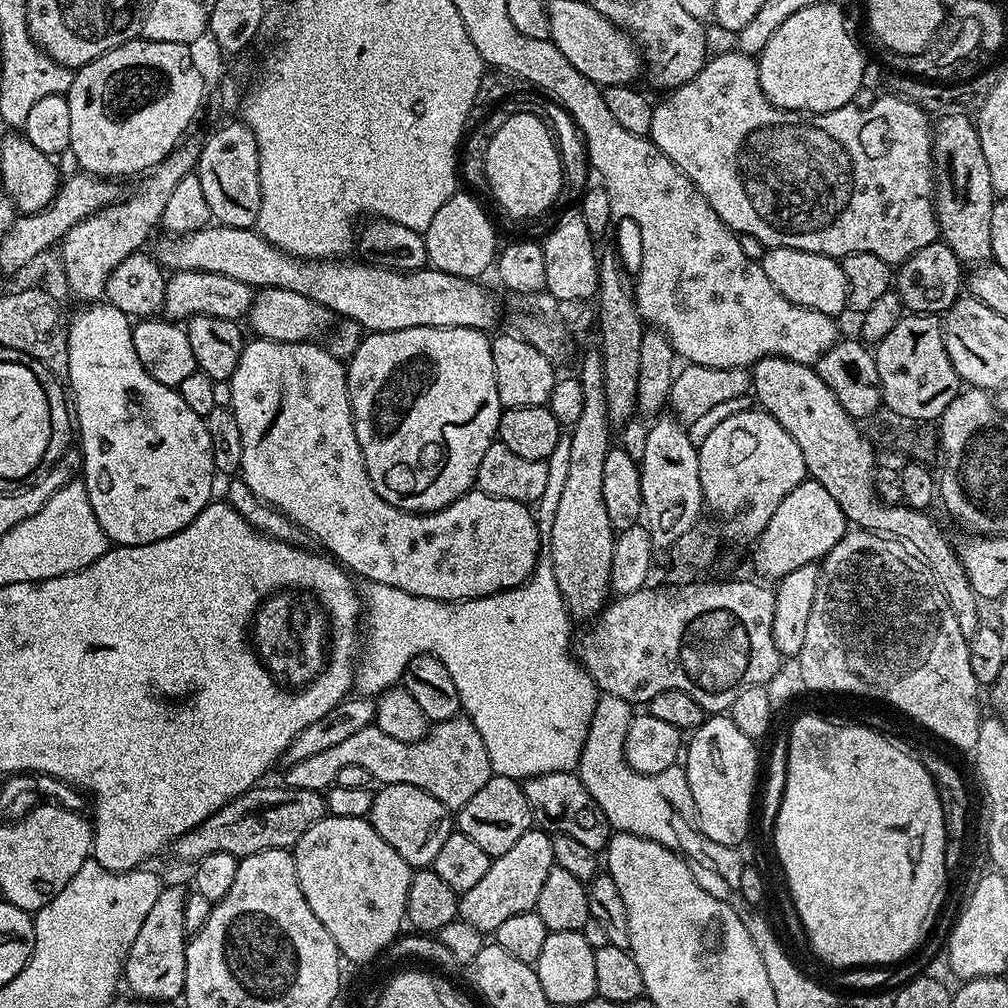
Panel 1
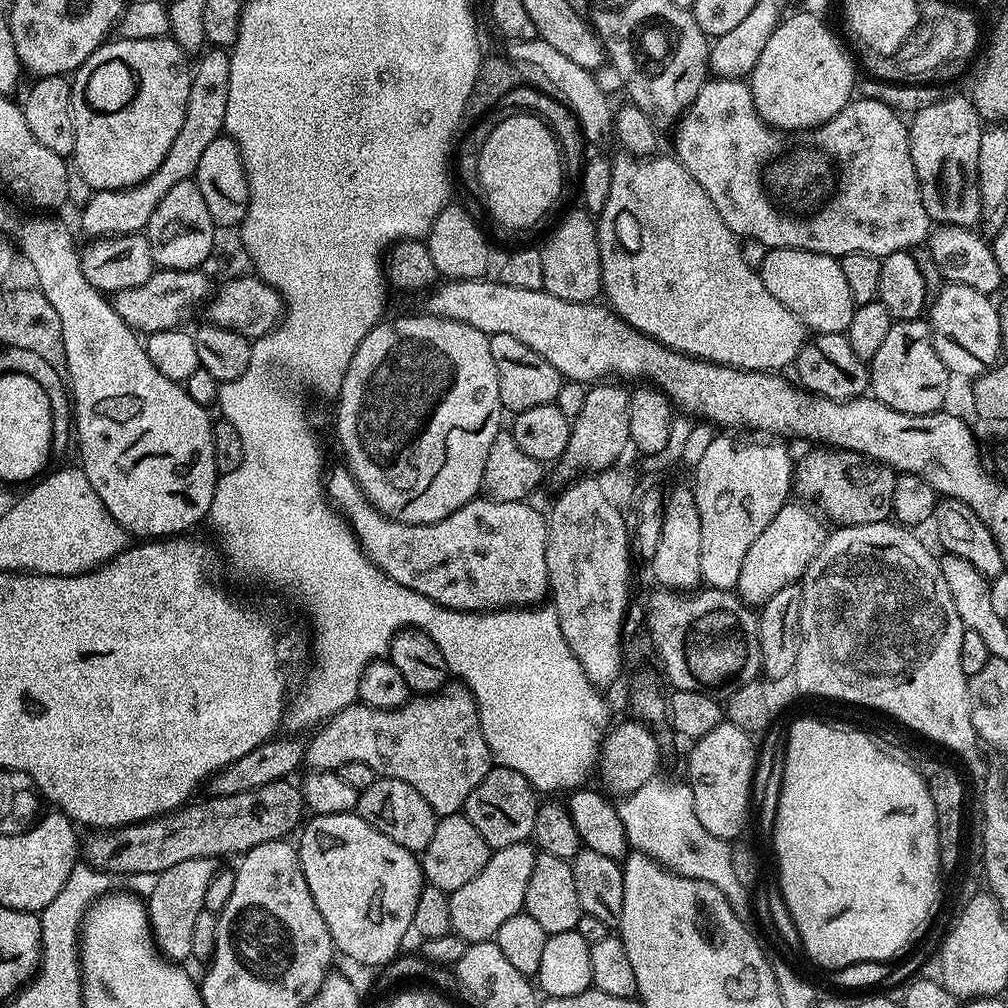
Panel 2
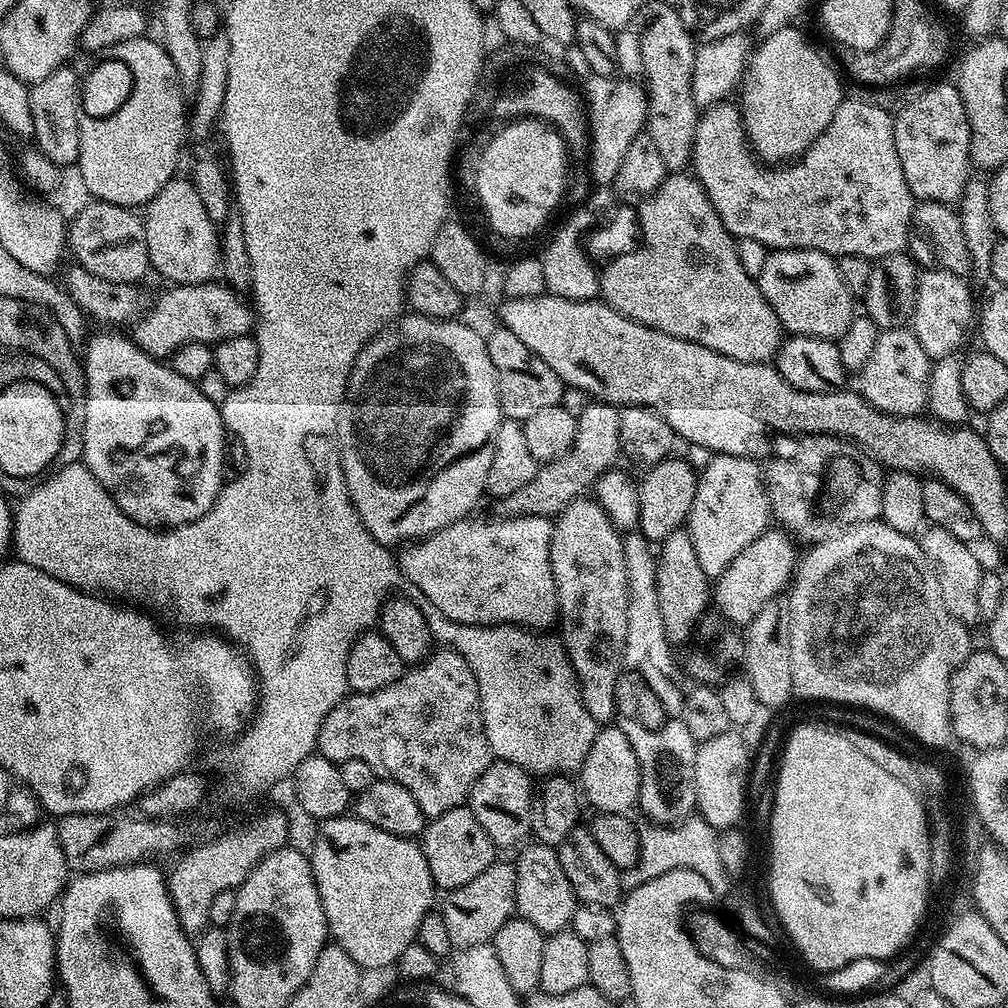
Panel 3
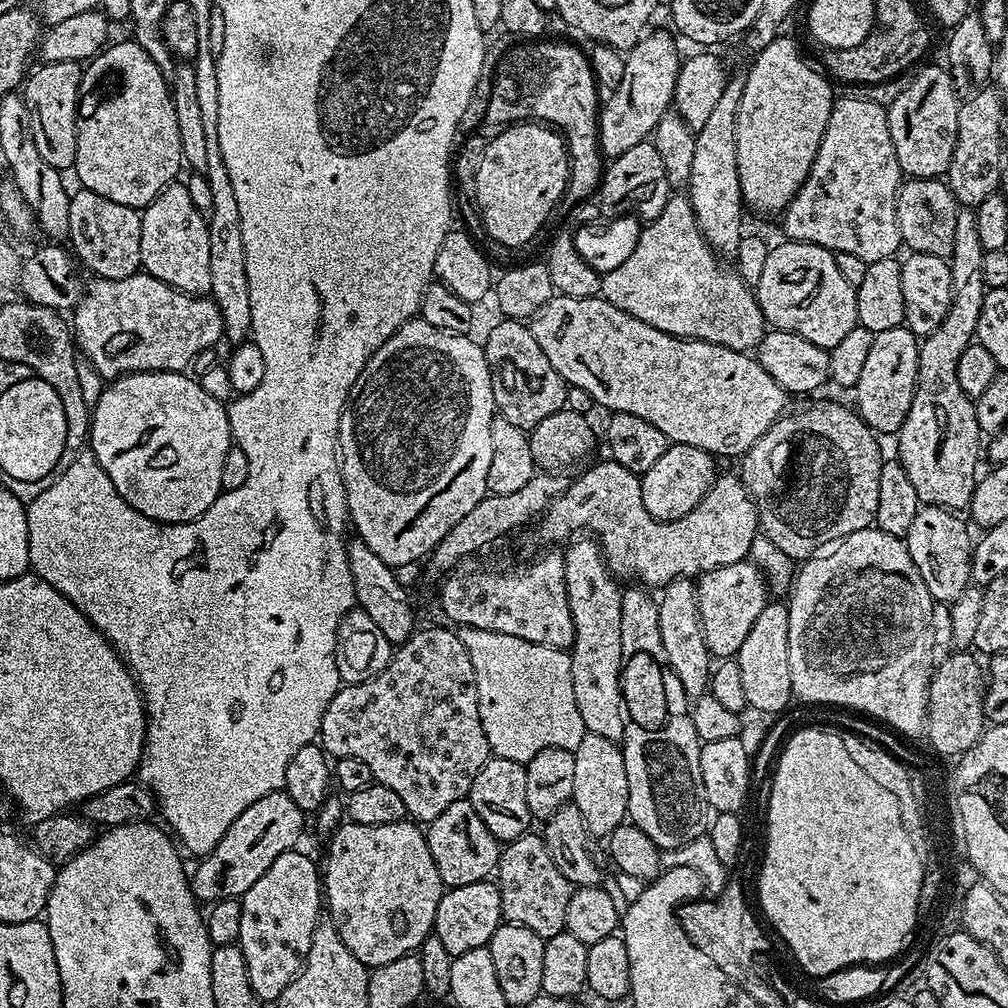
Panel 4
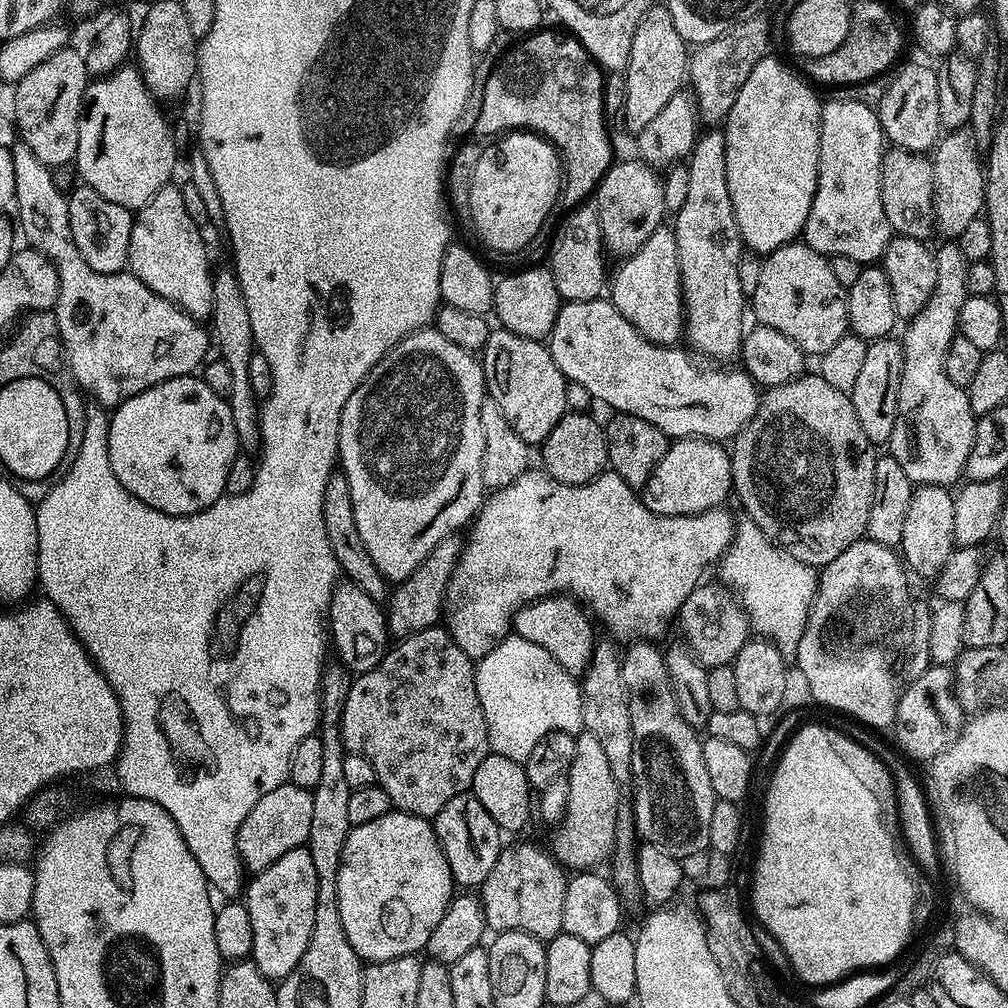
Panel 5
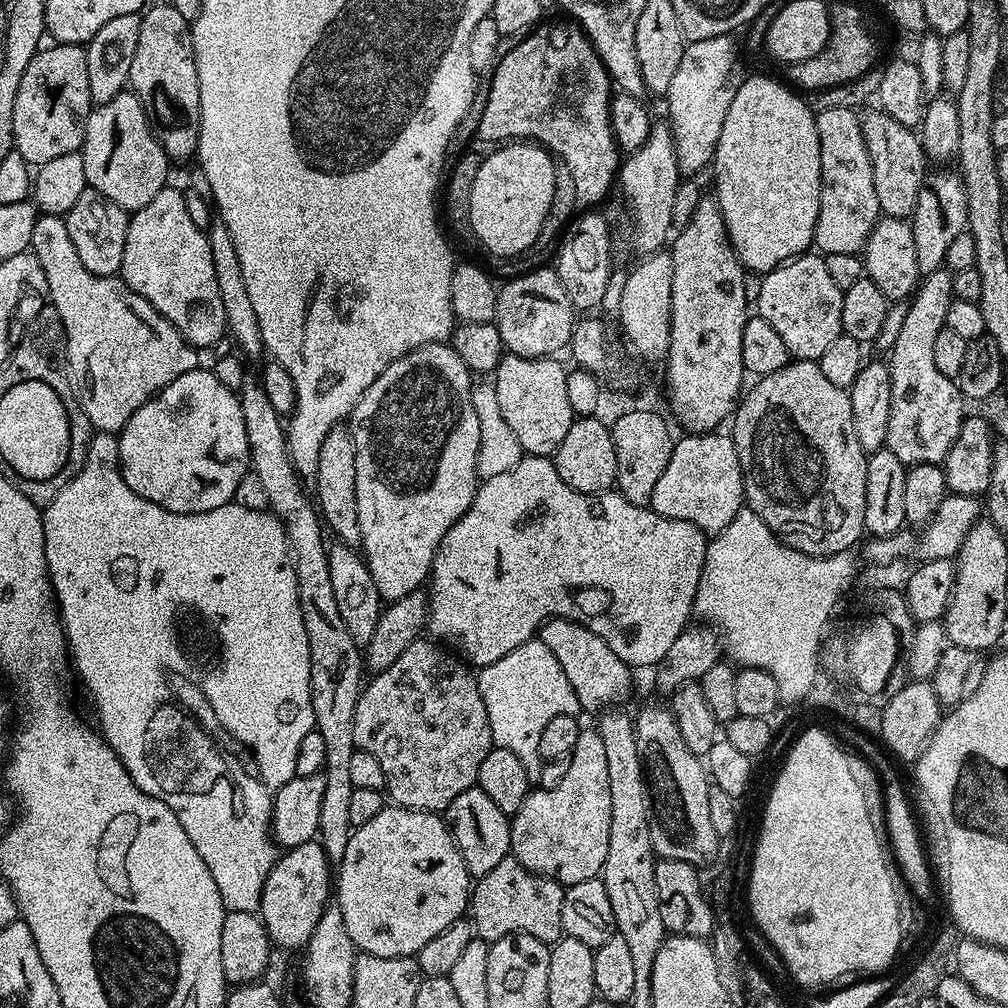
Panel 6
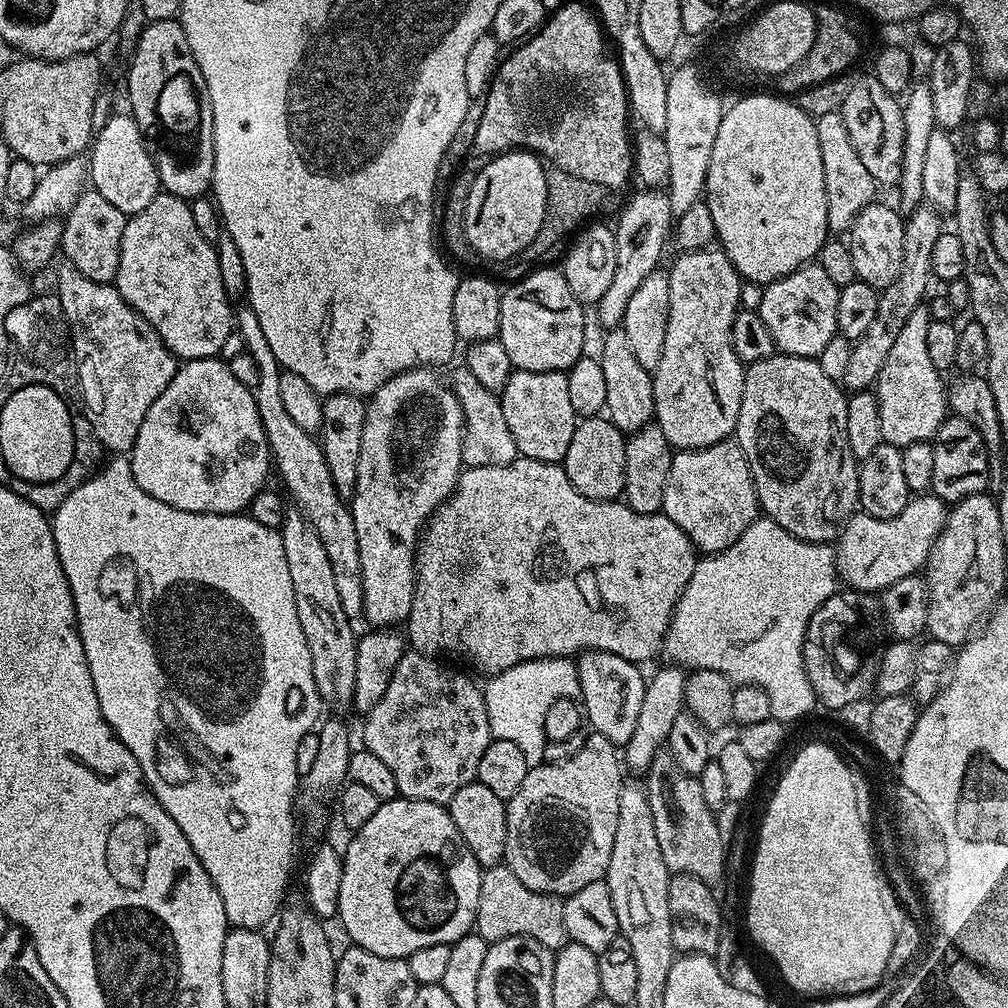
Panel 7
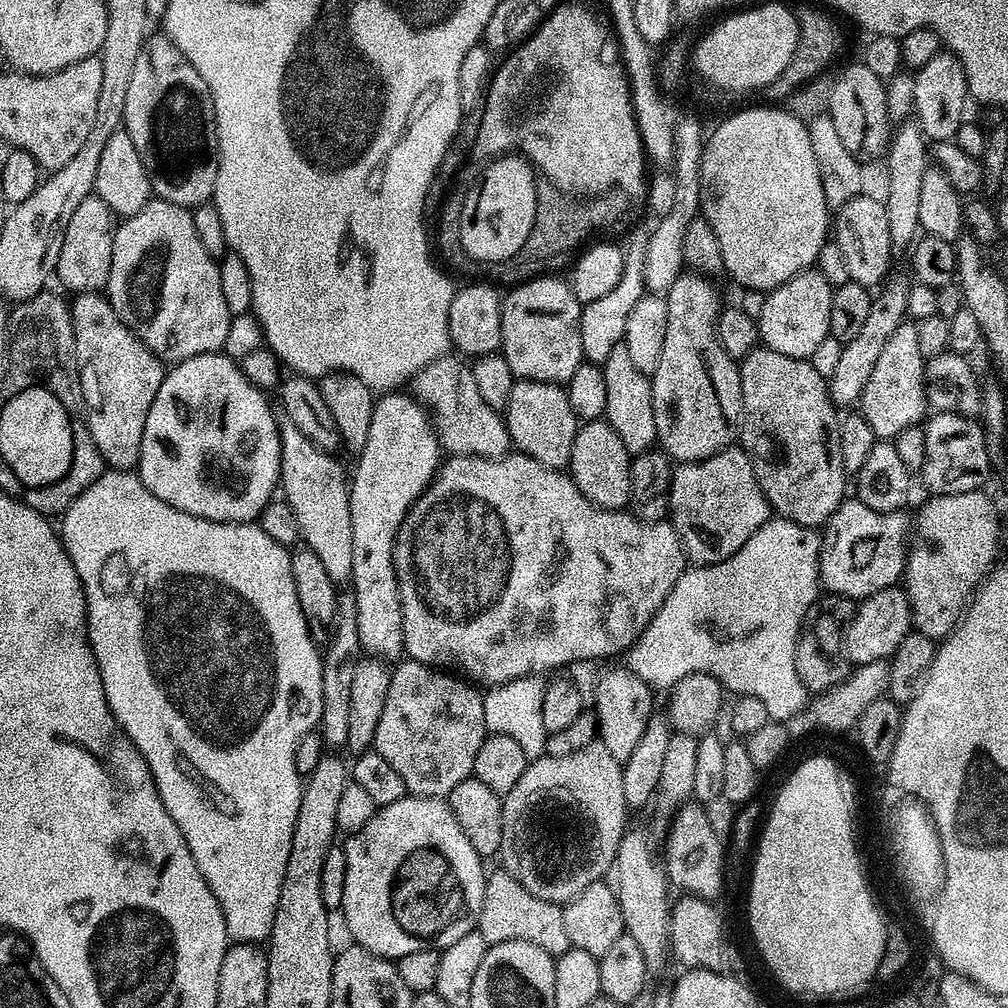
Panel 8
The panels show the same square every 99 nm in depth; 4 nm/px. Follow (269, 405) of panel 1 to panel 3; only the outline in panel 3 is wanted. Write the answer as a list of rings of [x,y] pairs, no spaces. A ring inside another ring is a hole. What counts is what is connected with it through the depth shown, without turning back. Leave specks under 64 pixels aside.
[[[509,516],[488,520],[465,518],[455,520],[448,528],[443,528],[433,536],[409,543],[399,553],[400,572],[446,618],[459,624],[511,624],[529,630],[544,630],[557,623],[560,615],[558,594],[554,574],[550,566],[550,542],[552,541],[553,521],[546,516]]]

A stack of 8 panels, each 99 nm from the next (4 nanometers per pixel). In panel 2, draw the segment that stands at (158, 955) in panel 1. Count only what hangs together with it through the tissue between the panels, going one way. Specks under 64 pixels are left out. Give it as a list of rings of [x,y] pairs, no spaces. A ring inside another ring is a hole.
[[[190,858],[190,862],[178,862],[170,870],[159,873],[154,890],[147,893],[148,921],[152,927],[152,938],[162,955],[173,962],[184,962],[192,956],[192,935],[198,914],[204,911],[206,886],[216,877],[218,865],[215,859]]]

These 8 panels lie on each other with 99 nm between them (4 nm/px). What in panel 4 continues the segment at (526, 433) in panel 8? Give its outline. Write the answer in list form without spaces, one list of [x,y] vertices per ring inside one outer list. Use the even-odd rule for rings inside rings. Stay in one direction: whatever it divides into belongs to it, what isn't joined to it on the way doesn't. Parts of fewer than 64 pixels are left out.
[[[497,319],[497,324],[482,340],[484,356],[492,369],[492,393],[496,403],[496,412],[505,416],[514,426],[530,430],[542,422],[542,418],[550,418],[550,414],[565,407],[564,399],[568,388],[564,379],[550,366],[550,358],[542,354],[542,346],[538,346],[538,338],[534,338],[531,327],[523,320]]]

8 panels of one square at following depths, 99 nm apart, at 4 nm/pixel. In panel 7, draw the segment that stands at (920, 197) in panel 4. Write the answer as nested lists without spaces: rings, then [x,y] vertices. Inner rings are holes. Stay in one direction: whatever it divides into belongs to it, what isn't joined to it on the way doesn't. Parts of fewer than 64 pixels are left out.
[[[867,74],[852,80],[839,113],[854,150],[858,150],[858,158],[862,158],[877,185],[899,185],[904,145],[904,110],[901,101],[889,93],[876,76]]]

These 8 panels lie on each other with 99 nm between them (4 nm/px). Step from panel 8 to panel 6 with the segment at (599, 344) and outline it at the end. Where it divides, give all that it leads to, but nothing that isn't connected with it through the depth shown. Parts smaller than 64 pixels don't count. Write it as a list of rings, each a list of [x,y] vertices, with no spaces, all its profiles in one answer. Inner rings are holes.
[[[664,122],[653,123],[645,144],[631,153],[618,169],[618,188],[624,191],[632,207],[632,216],[636,219],[636,248],[640,254],[659,252],[669,243],[674,228],[674,194],[681,182],[682,173],[678,166],[671,127]]]

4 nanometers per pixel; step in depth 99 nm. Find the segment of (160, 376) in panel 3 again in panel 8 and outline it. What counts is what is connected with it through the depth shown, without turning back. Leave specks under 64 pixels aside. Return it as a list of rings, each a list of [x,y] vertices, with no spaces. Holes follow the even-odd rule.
[[[223,351],[198,354],[194,358],[173,363],[165,371],[162,386],[154,398],[154,406],[150,406],[150,414],[146,414],[146,430],[142,434],[138,465],[140,480],[155,496],[162,498],[162,502],[174,506],[174,510],[182,510],[203,520],[213,520],[216,524],[247,524],[255,521],[269,500],[273,499],[275,492],[272,491],[277,491],[280,483],[280,429],[276,426],[277,413],[272,412],[268,400],[265,393],[249,382],[239,363],[225,356]]]

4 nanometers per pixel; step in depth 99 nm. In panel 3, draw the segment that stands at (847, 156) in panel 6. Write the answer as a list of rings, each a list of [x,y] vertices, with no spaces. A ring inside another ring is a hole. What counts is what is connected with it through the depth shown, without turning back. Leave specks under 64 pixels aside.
[[[841,99],[830,126],[826,126],[823,134],[805,150],[803,156],[775,170],[761,163],[752,151],[744,135],[739,107],[732,102],[714,104],[703,109],[697,119],[691,167],[706,190],[718,218],[722,218],[728,233],[737,240],[755,238],[770,250],[813,248],[833,258],[858,254],[873,262],[886,254],[903,252],[908,247],[914,197],[907,188],[898,150],[895,149],[893,117],[886,110],[878,110],[878,106],[870,106],[870,102]]]

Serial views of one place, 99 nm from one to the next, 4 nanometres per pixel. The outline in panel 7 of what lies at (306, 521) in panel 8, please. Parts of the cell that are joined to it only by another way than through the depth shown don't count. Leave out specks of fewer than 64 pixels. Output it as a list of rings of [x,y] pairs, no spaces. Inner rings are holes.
[[[250,306],[243,307],[235,309],[234,328],[242,334],[244,350],[250,354],[250,358],[254,358],[254,366],[258,366],[258,386],[254,389],[254,395],[275,471],[276,468],[280,471],[292,495],[291,503],[300,509],[300,513],[322,540],[322,547],[334,570],[334,583],[338,589],[338,598],[342,601],[342,610],[346,610],[349,620],[359,621],[364,615],[362,560],[358,554],[358,530],[354,530],[351,507],[338,494],[334,478],[330,478],[330,466],[326,466],[326,454],[322,454],[319,439],[290,419],[278,387],[282,371],[280,364],[274,358],[274,350],[270,350],[270,342],[266,342],[266,334],[258,323],[258,314],[254,314]]]

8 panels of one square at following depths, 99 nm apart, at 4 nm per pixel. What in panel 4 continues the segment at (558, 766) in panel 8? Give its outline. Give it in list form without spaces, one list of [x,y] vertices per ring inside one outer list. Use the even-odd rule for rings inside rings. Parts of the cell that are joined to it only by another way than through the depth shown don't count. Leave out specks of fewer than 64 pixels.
[[[585,732],[582,742],[574,749],[574,790],[571,803],[582,810],[582,818],[589,832],[596,838],[607,838],[628,814],[628,783],[623,747],[602,734]]]

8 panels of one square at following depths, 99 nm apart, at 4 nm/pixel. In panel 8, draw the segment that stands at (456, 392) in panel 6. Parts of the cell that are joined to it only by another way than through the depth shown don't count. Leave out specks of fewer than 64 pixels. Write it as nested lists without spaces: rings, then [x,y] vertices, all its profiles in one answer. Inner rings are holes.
[[[397,390],[381,395],[376,400],[376,409],[372,415],[370,422],[370,434],[366,438],[366,446],[358,453],[360,460],[356,464],[356,473],[351,473],[350,487],[348,489],[348,501],[350,502],[350,526],[354,530],[354,566],[352,567],[352,579],[350,581],[350,591],[356,598],[358,606],[358,638],[360,639],[361,649],[369,657],[382,660],[385,662],[396,662],[405,655],[404,651],[404,619],[402,618],[402,602],[400,601],[400,591],[398,590],[398,578],[394,570],[394,558],[392,551],[396,545],[396,535],[402,526],[402,522],[406,518],[406,514],[412,509],[412,504],[424,493],[424,489],[432,483],[433,476],[436,475],[442,463],[442,449],[440,447],[440,439],[436,436],[436,429],[430,419],[429,413],[423,404],[411,395],[405,394],[403,391]]]

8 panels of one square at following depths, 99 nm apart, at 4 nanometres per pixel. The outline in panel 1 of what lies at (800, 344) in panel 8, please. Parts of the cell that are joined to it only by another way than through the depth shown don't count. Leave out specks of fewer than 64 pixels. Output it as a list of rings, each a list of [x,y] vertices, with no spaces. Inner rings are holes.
[[[770,248],[760,259],[760,265],[766,278],[774,282],[774,290],[798,306],[818,310],[833,318],[839,317],[839,312],[848,308],[846,274],[842,274],[839,259],[797,248]]]

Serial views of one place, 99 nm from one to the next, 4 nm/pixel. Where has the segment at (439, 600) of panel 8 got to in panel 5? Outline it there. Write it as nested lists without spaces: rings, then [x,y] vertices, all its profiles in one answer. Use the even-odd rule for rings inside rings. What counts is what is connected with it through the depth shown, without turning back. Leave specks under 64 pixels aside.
[[[543,470],[523,472],[510,486],[495,489],[481,504],[480,511],[476,513],[471,521],[470,529],[472,528],[472,533],[466,536],[464,540],[464,550],[460,554],[460,560],[456,564],[454,574],[448,583],[448,599],[446,601],[446,627],[448,633],[452,635],[454,642],[458,642],[458,646],[462,646],[464,653],[473,662],[478,662],[483,656],[490,654],[490,650],[494,650],[494,646],[502,643],[513,631],[512,619],[520,608],[525,608],[527,604],[533,604],[535,600],[541,600],[544,596],[567,594],[575,596],[577,600],[583,602],[587,611],[597,621],[600,619],[608,626],[609,630],[613,632],[611,635],[617,641],[659,641],[659,636],[671,624],[674,624],[674,621],[679,617],[682,602],[686,602],[686,598],[690,598],[692,591],[705,579],[704,571],[711,564],[713,567],[732,545],[732,540],[736,537],[736,520],[726,509],[727,507],[721,506],[712,508],[709,512],[699,512],[693,516],[659,516],[651,512],[644,504],[643,499],[638,495],[637,489],[629,486],[617,472],[611,470],[601,472],[588,484],[563,484],[552,479]]]

